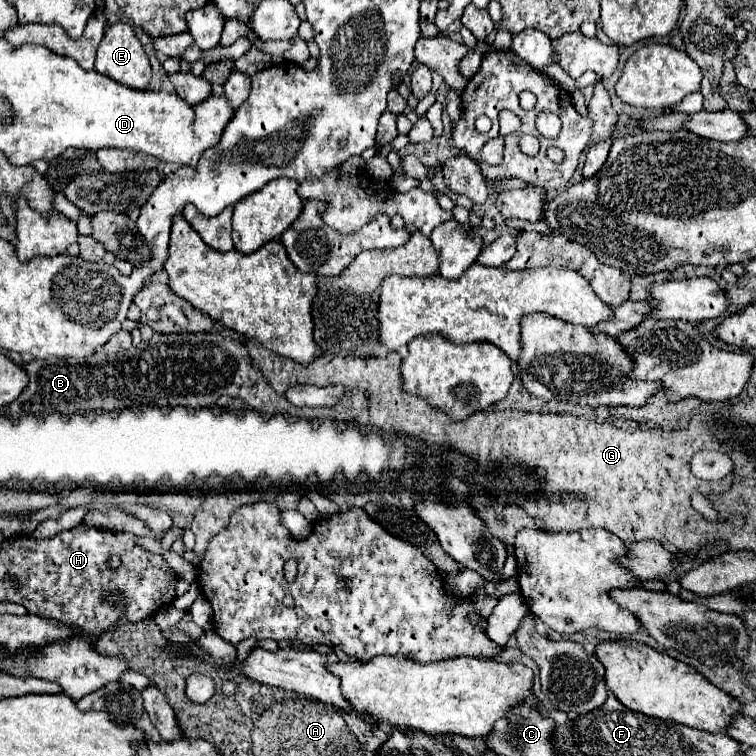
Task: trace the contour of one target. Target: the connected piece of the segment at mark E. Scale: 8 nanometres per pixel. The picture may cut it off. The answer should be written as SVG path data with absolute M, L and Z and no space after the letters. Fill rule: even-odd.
M124 22L110 24L98 46L96 72L130 88L148 88L150 62L132 28Z

